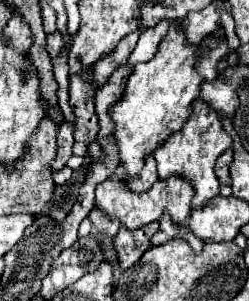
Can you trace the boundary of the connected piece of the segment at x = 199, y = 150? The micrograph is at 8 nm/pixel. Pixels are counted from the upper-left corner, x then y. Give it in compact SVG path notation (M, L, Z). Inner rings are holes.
M196 99L192 107L194 107L192 115L186 121L186 125L182 127L182 131L172 133L162 143L162 147L158 147L158 151L154 151L154 157L158 163L160 179L166 179L172 173L182 175L196 189L192 207L204 207L206 201L210 201L212 197L216 197L220 193L220 183L214 173L214 163L226 149L232 147L232 137L222 129L218 113L214 113L214 109L208 107L208 103L204 103L202 99Z

